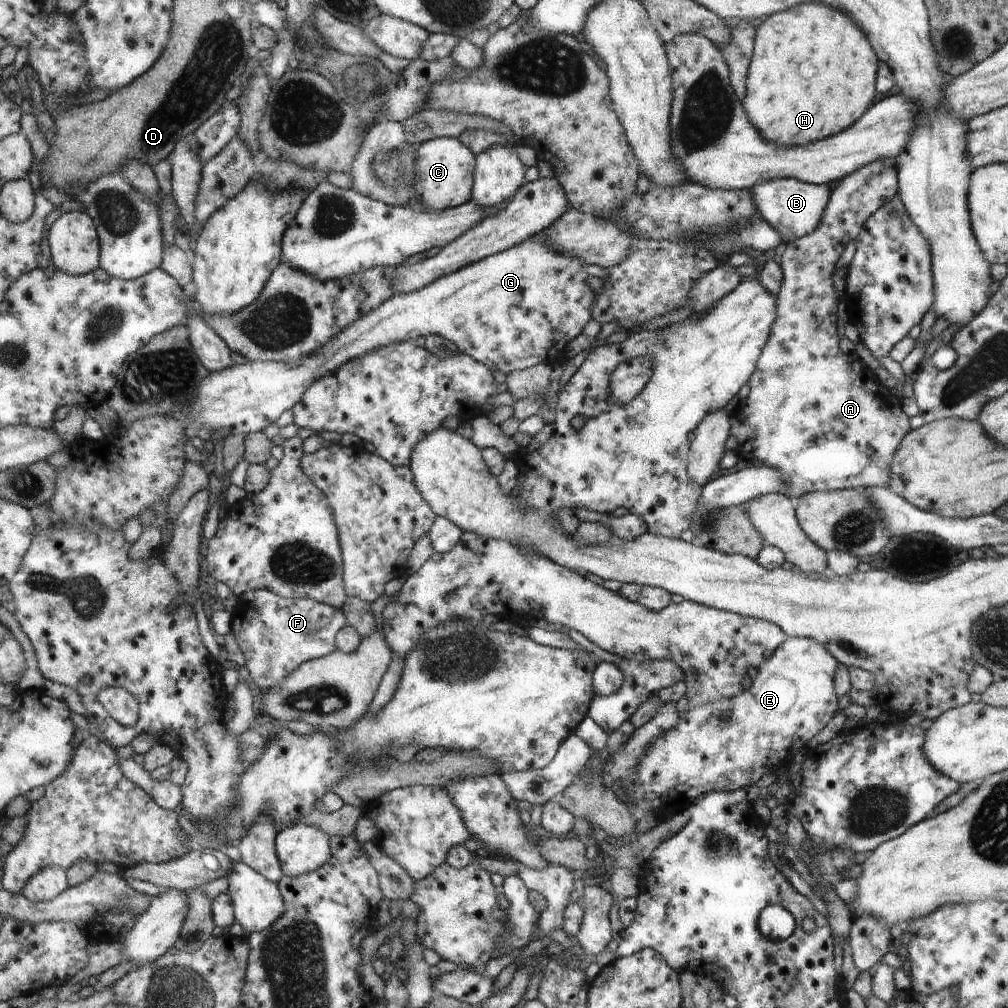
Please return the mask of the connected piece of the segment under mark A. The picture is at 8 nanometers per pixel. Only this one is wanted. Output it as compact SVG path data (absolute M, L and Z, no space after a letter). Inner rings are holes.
M895 159L878 160L868 164L868 166L860 168L860 170L852 172L844 179L839 180L834 186L832 186L832 194L828 206L825 208L824 218L821 220L821 226L817 228L812 234L798 238L787 243L786 250L780 260L780 266L782 268L784 280L780 292L777 296L777 320L773 324L772 334L769 336L769 340L765 344L765 348L761 352L761 356L757 360L757 370L753 372L753 376L750 379L750 393L744 401L737 402L731 409L730 420L733 425L734 436L739 441L740 446L752 446L752 454L755 456L755 460L758 460L764 467L770 466L770 468L776 468L784 482L788 484L788 494L794 501L800 498L802 495L810 493L812 491L838 491L842 489L857 489L857 488L871 488L882 486L882 488L888 487L890 482L890 462L894 458L895 450L900 446L901 439L908 434L910 426L908 426L908 416L902 411L901 398L890 392L883 383L881 383L874 374L873 370L868 367L862 366L860 358L856 352L851 354L842 354L840 348L838 348L838 334L836 334L836 308L838 308L838 294L834 290L834 284L832 284L832 278L834 276L834 270L836 270L836 260L840 258L840 254L844 252L844 248L858 236L858 232L861 232L861 228L865 226L865 222L870 216L876 214L876 212L890 200L897 196L897 167Z

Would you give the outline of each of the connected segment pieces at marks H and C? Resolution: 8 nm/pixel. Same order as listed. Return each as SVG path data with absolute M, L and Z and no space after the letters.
M797 4L784 12L767 16L757 26L753 58L749 66L746 95L742 104L766 142L780 146L804 146L852 127L876 98L878 56L869 37L841 10L827 4Z
M436 137L418 145L415 151L414 173L408 182L414 191L412 209L438 212L470 201L470 188L475 175L474 156L472 150L463 145L459 138Z

